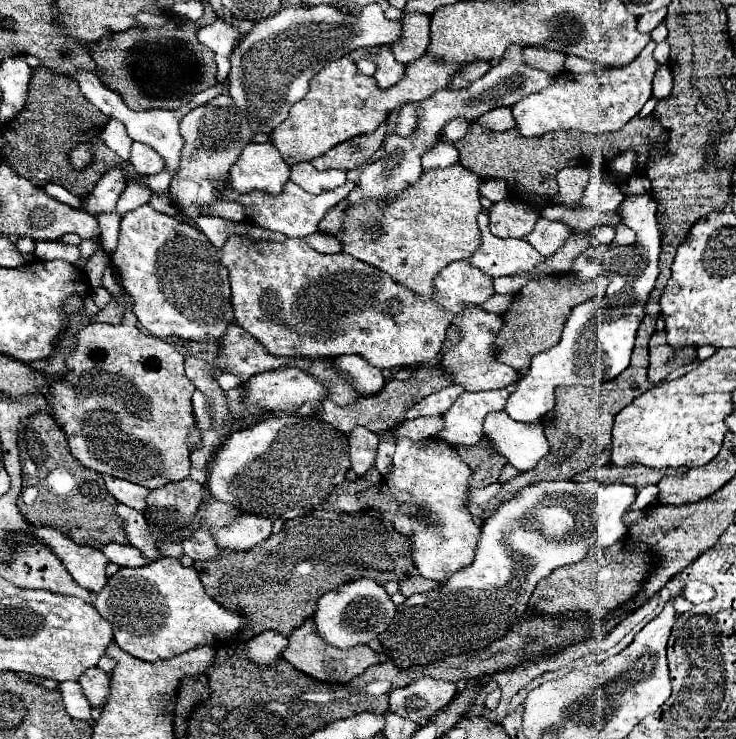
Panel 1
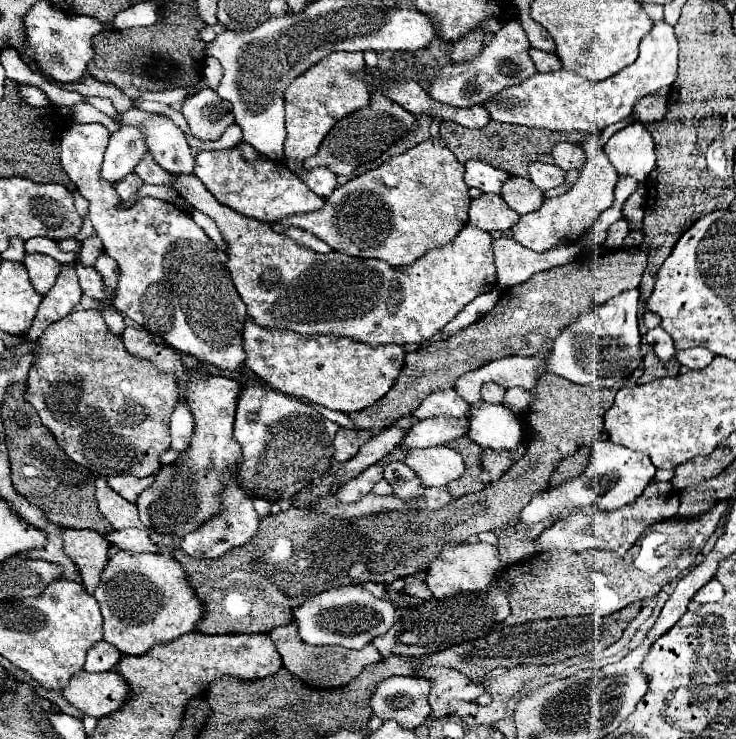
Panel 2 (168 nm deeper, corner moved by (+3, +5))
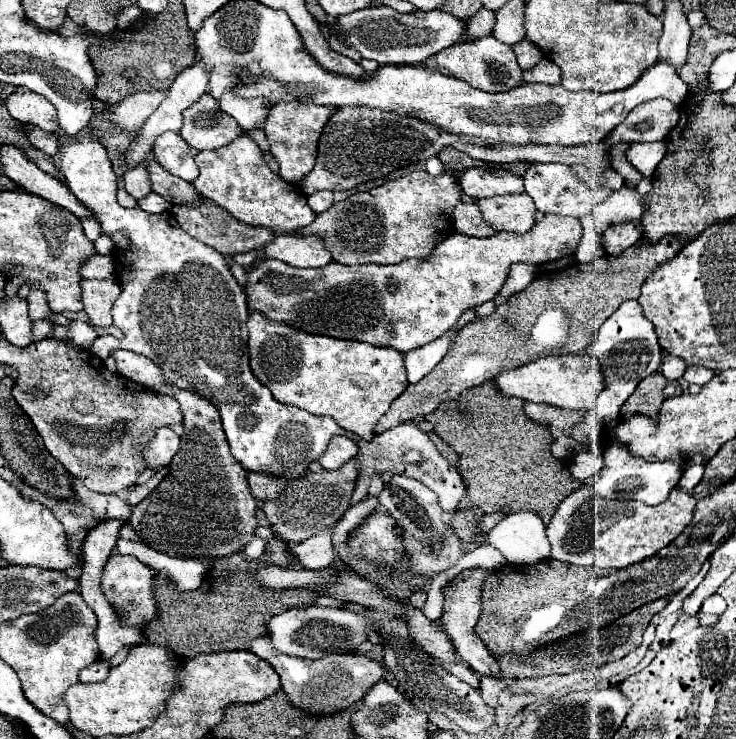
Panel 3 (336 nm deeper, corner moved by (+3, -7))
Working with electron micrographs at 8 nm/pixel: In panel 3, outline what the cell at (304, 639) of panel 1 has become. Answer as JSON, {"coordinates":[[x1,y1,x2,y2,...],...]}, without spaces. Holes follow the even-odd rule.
{"coordinates":[[268,636,254,638,248,650,272,664,282,680,282,690,288,694,290,702,300,710,312,710,312,716,328,716,350,708,354,702,362,700,370,686,382,680,384,674,384,668,378,662,358,654,330,654,318,660,288,656,274,650]]}

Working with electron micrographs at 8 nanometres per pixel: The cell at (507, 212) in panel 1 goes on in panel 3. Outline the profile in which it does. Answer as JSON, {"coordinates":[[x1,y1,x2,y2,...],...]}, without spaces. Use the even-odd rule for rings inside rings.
{"coordinates":[[458,202,452,216,454,216,454,228,458,232,466,234,466,236,478,236,478,238,482,238,482,236,496,234,496,230,490,228,484,222,484,218,482,218,480,208,478,208,476,202,470,202,470,204]]}

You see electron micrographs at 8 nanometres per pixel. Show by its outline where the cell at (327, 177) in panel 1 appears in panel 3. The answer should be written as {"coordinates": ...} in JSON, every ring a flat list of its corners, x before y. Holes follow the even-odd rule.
{"coordinates":[[320,190,320,192,308,196,308,206,310,206,316,214,328,210,332,204,334,204,334,200,332,200,332,192,330,192,330,190]]}

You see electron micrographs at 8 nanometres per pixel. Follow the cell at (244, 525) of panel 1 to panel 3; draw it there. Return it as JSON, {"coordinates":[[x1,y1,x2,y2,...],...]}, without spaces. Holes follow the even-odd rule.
{"coordinates":[[248,472,248,484,250,490,256,498,256,502,262,500,274,500,278,496,278,492,284,488,286,478,278,478,278,476,266,476,266,472]]}

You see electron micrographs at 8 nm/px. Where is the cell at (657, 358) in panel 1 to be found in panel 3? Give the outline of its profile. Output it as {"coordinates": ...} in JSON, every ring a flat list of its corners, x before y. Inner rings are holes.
{"coordinates":[[660,372,650,374,648,378,644,378,638,388,634,390,634,394,626,400,626,404,622,406,620,418,630,418,634,414,644,414,644,416,658,416,658,408,662,408,662,402,666,400,664,388,674,384,676,386,676,394,680,394,680,388,676,382,670,382,668,378,664,378]]}

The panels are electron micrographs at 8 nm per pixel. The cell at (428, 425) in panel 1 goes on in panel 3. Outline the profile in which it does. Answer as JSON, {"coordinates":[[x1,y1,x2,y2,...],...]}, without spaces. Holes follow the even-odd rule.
{"coordinates":[[348,460,338,470,308,472,306,476,294,478,290,484,286,484,276,500,264,500,260,504,260,510,264,512,268,526,280,540,288,544,300,544,302,540,326,530,328,526,340,520,340,516,350,506,350,494,356,476,358,464,354,460]]}

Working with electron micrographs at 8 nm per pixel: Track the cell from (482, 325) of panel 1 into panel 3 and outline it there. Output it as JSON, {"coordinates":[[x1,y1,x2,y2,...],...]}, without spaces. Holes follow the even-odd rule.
{"coordinates":[[590,352,558,354,552,358,550,356,540,358,536,362,516,368,516,370,502,372,494,380,496,380,498,390,506,396,516,396,516,398,522,398,528,402,544,402,544,404,552,404,558,408,566,408,566,410,594,408,594,404,598,400,598,392,602,392,602,388,606,388,602,370,598,368,598,362,594,360,594,356,590,356]]}

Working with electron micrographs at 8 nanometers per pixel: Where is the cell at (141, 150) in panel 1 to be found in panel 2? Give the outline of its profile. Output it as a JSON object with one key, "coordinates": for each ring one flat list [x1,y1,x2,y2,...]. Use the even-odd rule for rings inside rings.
{"coordinates":[[146,154,146,156,138,162,138,166,134,168,134,172,136,172,138,176,142,176,142,180,144,180,146,184,162,184,162,186,174,188,174,176,168,174,162,166,158,166,156,160,154,160,150,154]]}

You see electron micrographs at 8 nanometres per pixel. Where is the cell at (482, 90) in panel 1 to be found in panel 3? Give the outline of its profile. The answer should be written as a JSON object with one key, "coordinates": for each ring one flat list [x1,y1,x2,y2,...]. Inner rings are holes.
{"coordinates":[[484,36,482,40,468,40,456,46,448,46,436,54,436,64,442,70,448,70,448,74,486,92,506,92,522,84,522,68,514,58,512,46,502,44,494,36]]}

